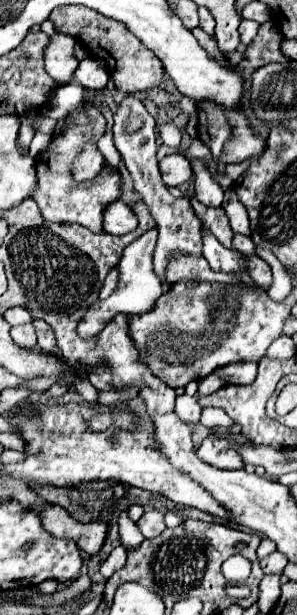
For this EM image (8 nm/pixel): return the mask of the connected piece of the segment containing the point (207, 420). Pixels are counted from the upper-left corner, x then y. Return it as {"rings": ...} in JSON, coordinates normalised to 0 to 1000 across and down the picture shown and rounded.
{"rings":[[[694,662],[694,665],[680,665],[673,688],[687,694],[734,694],[734,711],[774,711],[768,698],[781,691],[781,681],[761,675],[754,665],[734,665],[734,662]]]}

